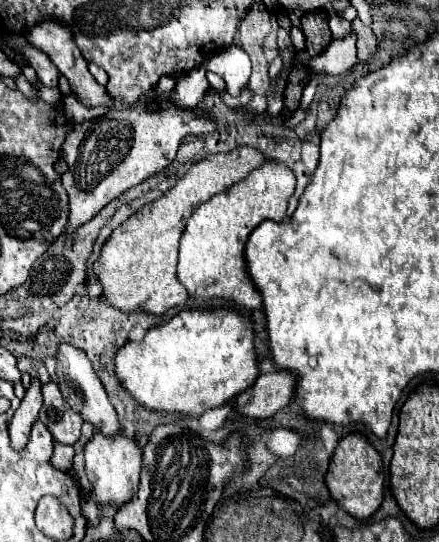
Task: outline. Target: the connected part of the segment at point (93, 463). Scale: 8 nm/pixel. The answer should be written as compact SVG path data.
M94 431L94 437L88 441L84 449L86 459L86 477L92 483L92 499L98 507L114 507L116 511L136 495L140 467L142 467L142 453L134 439L128 439L124 433L116 437L104 437Z

